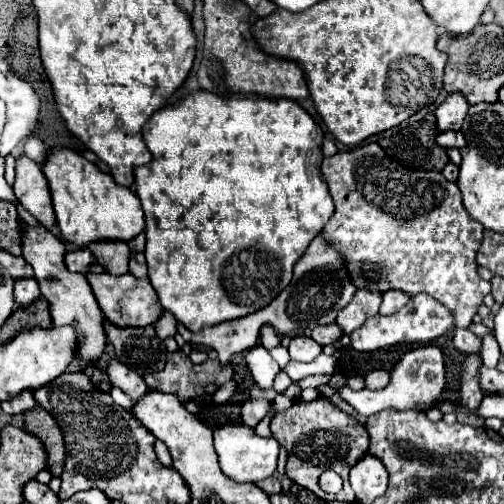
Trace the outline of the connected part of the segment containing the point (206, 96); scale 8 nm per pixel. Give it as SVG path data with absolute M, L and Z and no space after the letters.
M194 91L186 95L180 103L158 109L142 127L142 137L152 153L152 163L134 169L136 193L142 201L146 215L146 261L148 261L148 279L158 295L162 309L170 311L182 325L190 331L200 331L210 325L218 325L222 321L238 319L250 315L262 307L266 307L290 281L294 263L306 253L310 241L322 231L330 215L334 213L334 203L328 193L328 185L320 175L322 161L322 139L324 133L316 125L316 121L292 99L284 97L258 97L258 95L232 95L220 97L208 91Z

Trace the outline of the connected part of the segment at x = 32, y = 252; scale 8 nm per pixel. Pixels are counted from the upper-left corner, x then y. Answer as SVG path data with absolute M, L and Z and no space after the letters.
M28 227L24 235L24 259L34 267L34 277L40 285L42 295L46 297L50 305L50 315L52 315L52 325L62 327L62 325L72 325L78 333L78 371L86 373L90 377L90 383L94 383L94 389L108 393L112 389L112 383L106 375L104 369L94 367L92 363L104 355L106 349L106 335L104 335L104 313L100 305L94 299L94 293L86 281L84 275L70 273L64 265L64 241L56 235L52 235L46 227Z

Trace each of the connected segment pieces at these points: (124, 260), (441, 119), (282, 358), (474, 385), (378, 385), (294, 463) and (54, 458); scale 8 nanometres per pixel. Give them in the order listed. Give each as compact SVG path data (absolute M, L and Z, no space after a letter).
M102 241L102 243L92 243L88 249L94 253L98 263L106 269L110 275L124 275L128 273L128 261L130 261L130 249L126 243L118 241Z
M452 93L448 99L436 109L436 125L440 131L458 131L462 127L462 121L468 113L468 103L462 93Z
M278 345L278 347L274 347L274 349L270 349L270 355L274 357L274 361L284 369L286 365L288 365L288 361L290 361L290 355L288 355L288 349L286 347L282 347L282 345Z
M468 355L464 363L464 375L462 375L462 389L460 389L460 403L468 411L476 411L478 403L482 403L482 389L478 385L478 367L480 359L478 355Z
M372 371L366 375L366 387L368 389L384 389L390 381L388 371Z
M318 397L310 403L306 403L302 399L296 399L290 409L280 411L272 417L270 429L272 429L272 437L278 439L278 443L282 447L286 447L286 451L288 451L286 475L288 475L288 471L292 471L290 479L294 483L310 489L314 495L318 495L324 501L330 501L330 499L354 501L354 491L352 491L350 483L346 483L348 477L342 477L344 479L344 489L334 497L326 495L318 487L318 477L326 469L334 469L338 475L348 475L350 467L358 459L362 459L362 455L368 453L368 435L366 435L366 429L364 429L362 423L358 423L352 415L334 407L324 397Z
M36 407L28 413L24 413L24 429L32 435L36 435L46 453L48 453L48 471L58 477L64 469L64 439L62 439L62 433L54 421L54 417L42 409L42 407Z

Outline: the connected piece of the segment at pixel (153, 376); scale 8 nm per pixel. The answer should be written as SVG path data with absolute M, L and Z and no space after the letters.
M180 349L176 353L170 353L170 359L166 361L164 371L150 373L144 377L146 385L152 391L162 393L174 393L182 403L192 401L198 395L206 393L212 395L220 385L232 379L232 367L220 367L220 361L204 361L200 365L194 365L190 357Z

